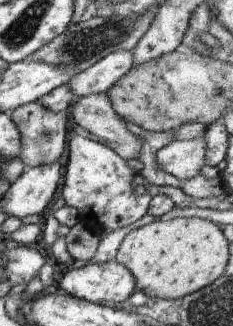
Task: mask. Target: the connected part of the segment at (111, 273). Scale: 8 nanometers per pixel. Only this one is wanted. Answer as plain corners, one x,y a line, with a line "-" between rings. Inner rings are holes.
117,261
74,268
65,273
57,285
71,296
95,304
119,304
136,291
133,275

